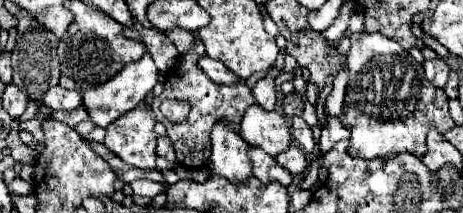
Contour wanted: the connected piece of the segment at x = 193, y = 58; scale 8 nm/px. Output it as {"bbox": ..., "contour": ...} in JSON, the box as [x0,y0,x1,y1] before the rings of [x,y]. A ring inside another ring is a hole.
{"bbox":[152,39,254,169],"contour":[[[196,39],[194,43],[194,49],[188,51],[184,57],[180,57],[176,61],[176,65],[168,71],[166,75],[166,83],[164,83],[164,93],[154,97],[154,103],[152,103],[152,111],[156,115],[156,121],[164,123],[166,125],[166,135],[170,137],[172,145],[174,145],[174,151],[176,151],[176,161],[180,165],[184,165],[186,169],[198,169],[198,167],[204,167],[208,165],[208,159],[210,159],[210,131],[214,127],[214,123],[218,121],[224,121],[228,123],[232,129],[238,129],[240,121],[242,121],[242,115],[244,111],[254,103],[254,97],[252,97],[252,91],[247,87],[245,83],[237,85],[216,85],[212,79],[208,79],[200,67],[196,65],[198,63],[198,57],[202,57],[206,51],[202,47],[202,41]],[[164,99],[178,99],[178,101],[186,101],[190,103],[190,113],[188,117],[182,121],[182,123],[170,123],[162,113],[160,113],[160,103]]]}

